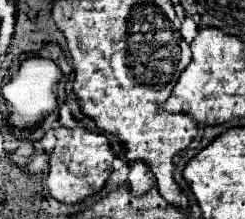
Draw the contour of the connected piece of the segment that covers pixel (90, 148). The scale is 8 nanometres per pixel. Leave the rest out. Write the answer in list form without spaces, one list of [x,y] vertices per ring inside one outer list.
[[[63,125],[55,129],[55,137],[57,145],[49,159],[49,177],[47,177],[49,193],[63,203],[77,203],[97,193],[105,185],[109,173],[113,171],[111,163],[115,159],[115,153],[111,151],[107,137],[99,133],[89,133],[83,127],[69,129]]]

